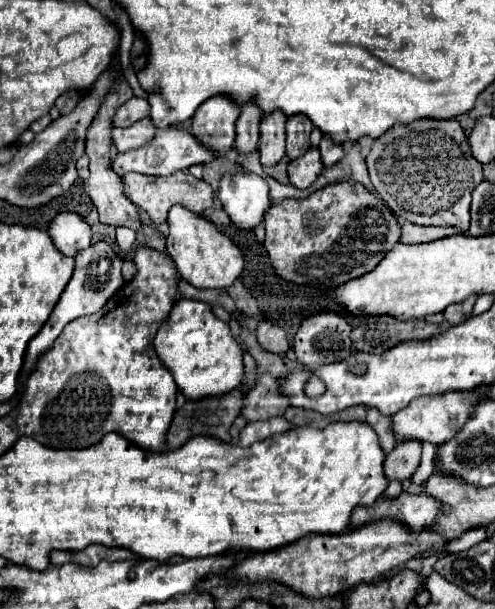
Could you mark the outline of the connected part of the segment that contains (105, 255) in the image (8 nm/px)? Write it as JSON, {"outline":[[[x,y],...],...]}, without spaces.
{"outline":[[[105,240],[95,242],[93,246],[79,250],[75,256],[75,272],[67,284],[67,288],[63,290],[57,306],[53,308],[49,320],[45,322],[45,326],[41,328],[41,332],[29,342],[27,348],[27,356],[25,356],[25,366],[23,366],[23,374],[27,374],[33,368],[33,362],[37,360],[37,354],[45,352],[55,338],[61,334],[61,330],[65,328],[65,324],[69,324],[71,320],[79,318],[79,316],[87,316],[87,314],[95,314],[99,312],[105,302],[121,288],[123,284],[123,276],[121,276],[121,268],[123,268],[123,258],[113,250],[113,246]]]}

